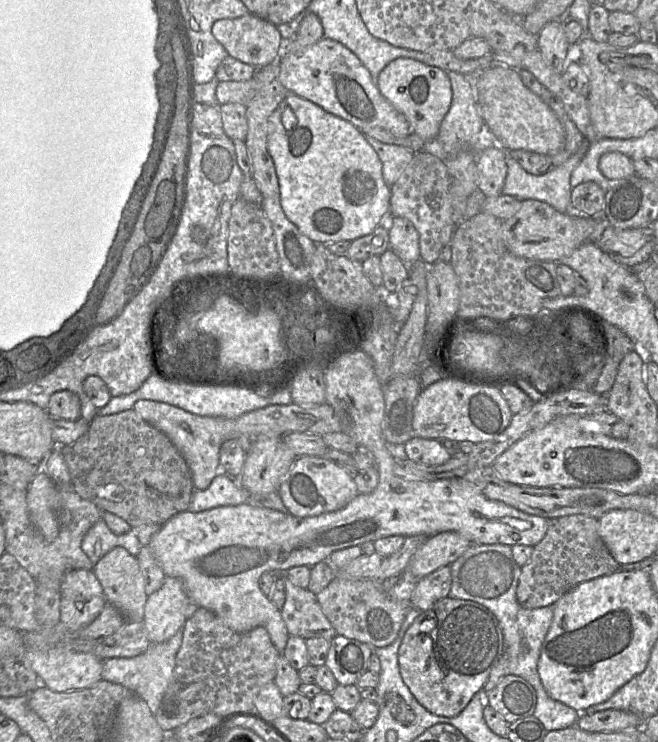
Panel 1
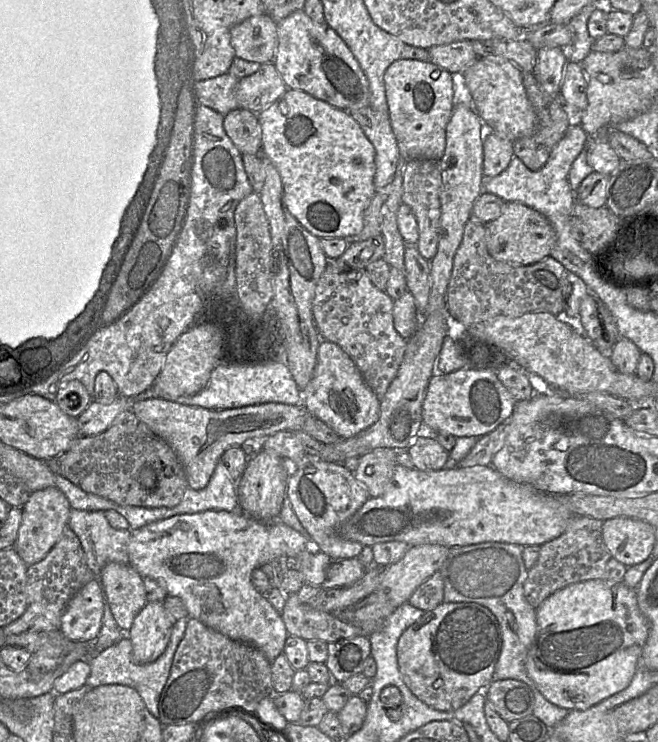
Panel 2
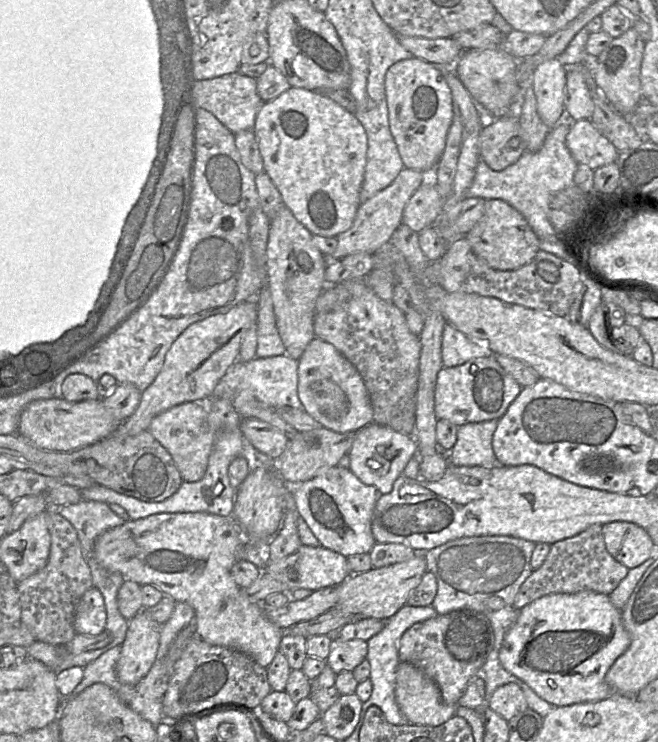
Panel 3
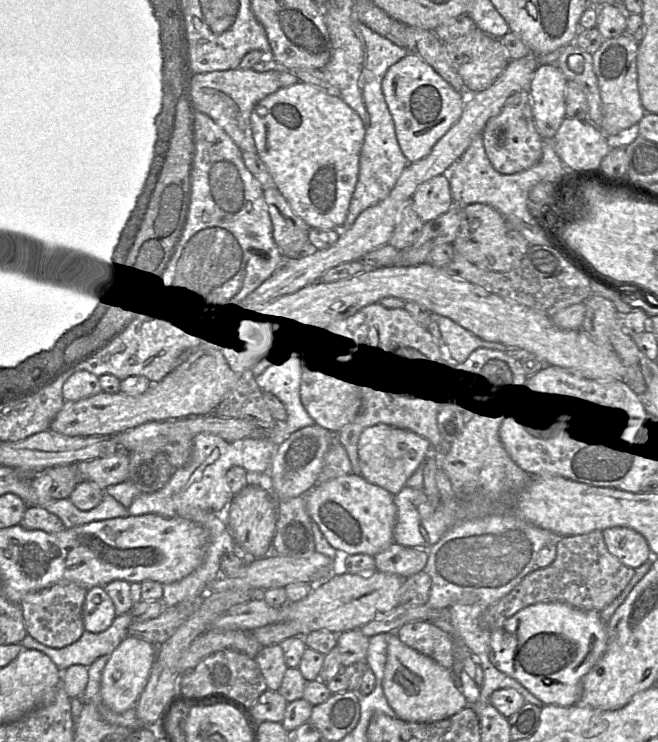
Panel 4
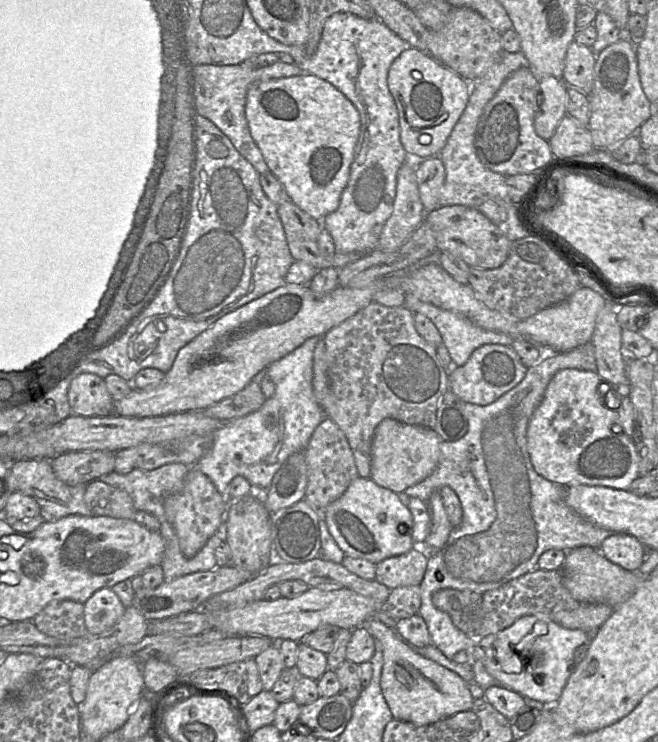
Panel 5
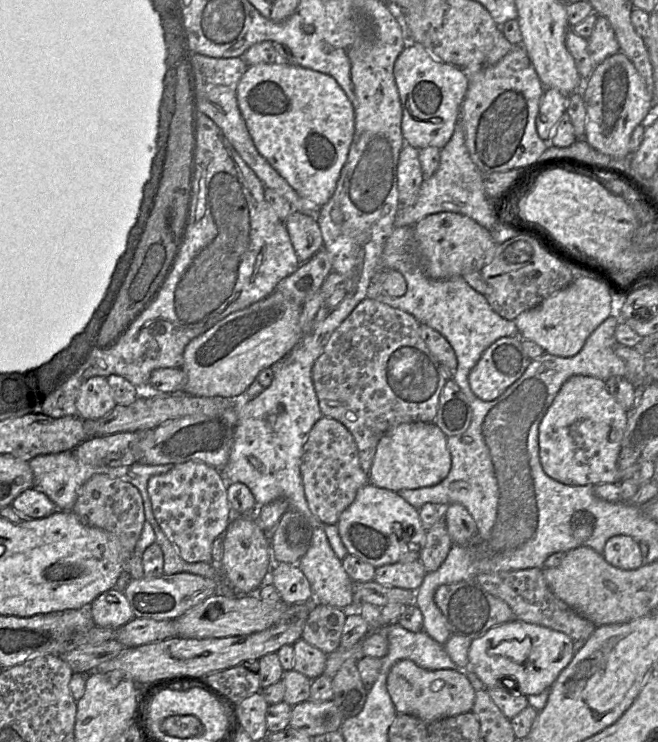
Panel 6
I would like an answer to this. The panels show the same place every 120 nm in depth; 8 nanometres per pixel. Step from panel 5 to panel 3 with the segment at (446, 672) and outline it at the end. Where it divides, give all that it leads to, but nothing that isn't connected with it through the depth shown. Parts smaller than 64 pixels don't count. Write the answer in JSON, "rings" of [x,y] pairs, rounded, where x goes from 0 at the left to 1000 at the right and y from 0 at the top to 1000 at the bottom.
{"rings":[[[606,894],[600,942],[622,976],[666,978],[693,962],[695,950],[675,946],[666,923],[623,894]]]}

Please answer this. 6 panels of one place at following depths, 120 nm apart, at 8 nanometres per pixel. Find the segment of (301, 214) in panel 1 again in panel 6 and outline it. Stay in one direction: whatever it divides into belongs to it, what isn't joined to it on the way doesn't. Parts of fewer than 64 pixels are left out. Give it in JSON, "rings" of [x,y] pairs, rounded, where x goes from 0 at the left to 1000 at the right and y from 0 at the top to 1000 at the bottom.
{"rings":[[[451,86],[378,88],[360,116],[360,136],[397,210],[462,268],[491,278],[506,263],[540,177],[533,136],[502,101]]]}

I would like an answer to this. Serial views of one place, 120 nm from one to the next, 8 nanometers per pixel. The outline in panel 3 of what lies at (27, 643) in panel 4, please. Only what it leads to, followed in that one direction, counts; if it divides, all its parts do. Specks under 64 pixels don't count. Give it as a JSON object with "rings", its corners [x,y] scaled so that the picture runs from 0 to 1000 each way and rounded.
{"rings":[[[53,864],[41,872],[41,880],[43,884],[64,892],[87,908],[112,898],[128,900],[167,875],[170,873],[157,872],[112,883],[97,868],[78,869]]]}

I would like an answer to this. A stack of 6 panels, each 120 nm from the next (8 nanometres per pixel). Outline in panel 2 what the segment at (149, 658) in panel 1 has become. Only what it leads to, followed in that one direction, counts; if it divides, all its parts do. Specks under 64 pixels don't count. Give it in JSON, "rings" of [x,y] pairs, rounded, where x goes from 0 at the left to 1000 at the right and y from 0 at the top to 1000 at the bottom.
{"rings":[[[160,807],[155,844],[149,857],[140,863],[141,883],[149,879],[153,880],[147,884],[137,885],[135,895],[138,904],[128,923],[137,927],[164,922],[196,925],[210,933],[225,958],[231,965],[240,969],[240,949],[243,937],[258,910],[264,881],[271,873],[272,867],[280,858],[286,833],[290,832],[275,833],[263,841],[258,863],[251,877],[243,885],[226,895],[208,895],[201,888],[201,867],[195,860],[188,860],[191,849],[187,849],[179,844]]]}

